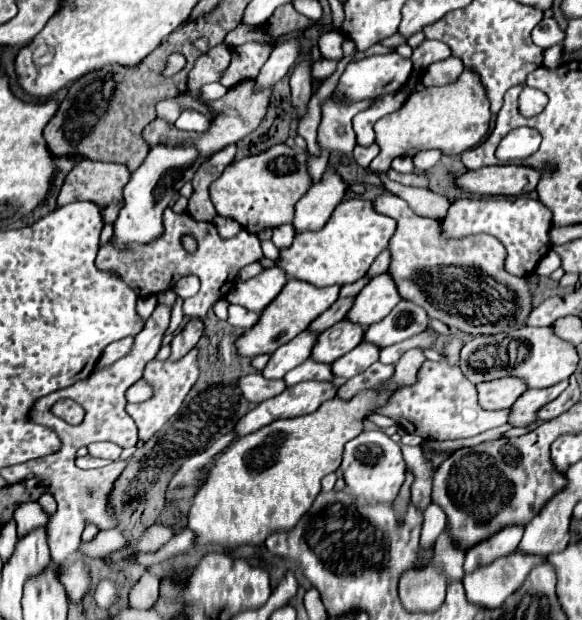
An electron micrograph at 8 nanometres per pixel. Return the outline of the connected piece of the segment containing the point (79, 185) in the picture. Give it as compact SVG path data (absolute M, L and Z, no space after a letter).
M84 159L68 173L68 177L62 185L62 191L58 195L58 205L66 205L66 203L74 203L74 201L94 201L102 209L104 223L114 223L124 205L122 189L128 183L128 179L130 179L130 171L124 165Z

